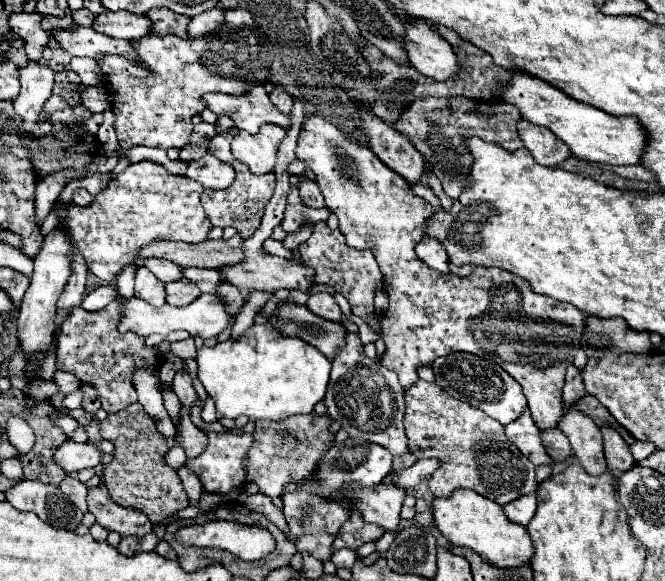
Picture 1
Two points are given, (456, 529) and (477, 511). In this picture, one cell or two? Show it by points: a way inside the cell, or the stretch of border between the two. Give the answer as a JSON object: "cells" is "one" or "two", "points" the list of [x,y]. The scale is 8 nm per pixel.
{"cells":"one","points":[[472,527]]}

